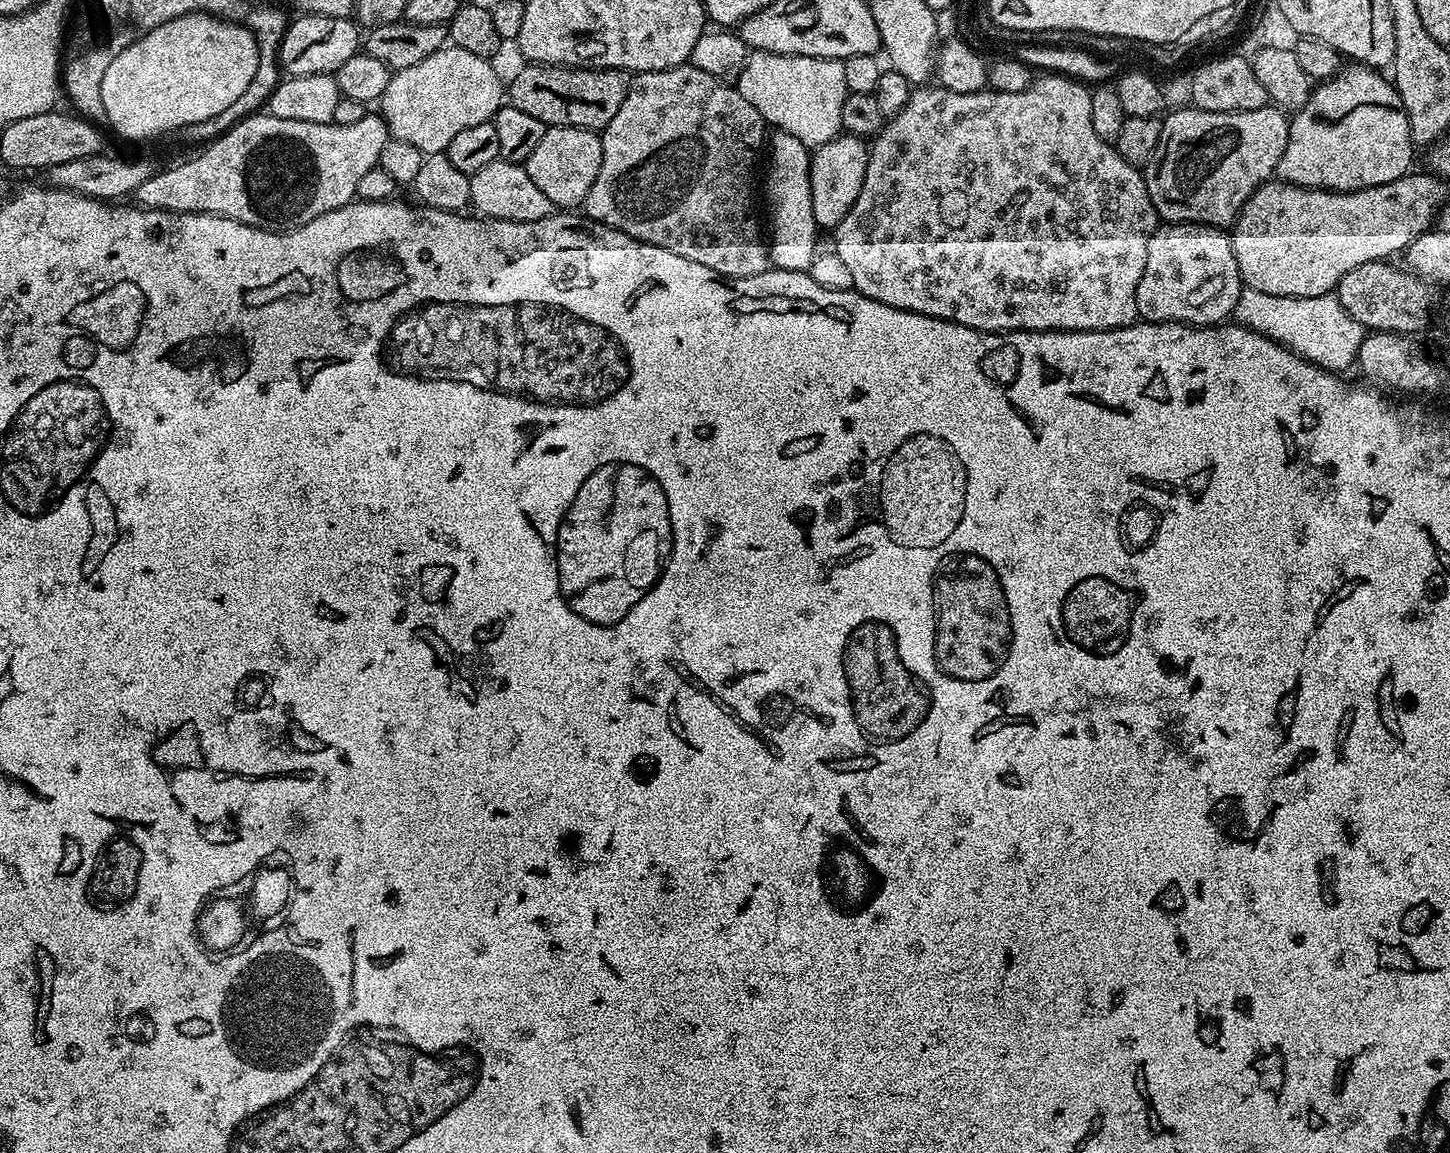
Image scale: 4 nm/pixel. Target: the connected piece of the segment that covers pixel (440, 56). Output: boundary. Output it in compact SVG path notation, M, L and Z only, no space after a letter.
M455 46L439 48L430 58L422 58L418 66L406 66L392 72L392 80L378 101L379 115L383 116L388 135L393 140L410 142L420 152L447 152L451 140L470 126L487 124L506 100L506 88L500 85L500 76L492 69L493 61L487 56L470 54Z

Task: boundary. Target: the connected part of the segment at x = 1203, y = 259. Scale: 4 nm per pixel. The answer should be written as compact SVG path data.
M1164 222L1153 232L1150 242L1146 246L1146 270L1142 270L1142 278L1138 282L1136 291L1136 314L1141 321L1150 324L1191 324L1193 326L1216 326L1227 321L1240 301L1240 292L1246 285L1240 278L1238 258L1234 258L1234 246L1231 235L1219 228L1211 228L1209 224L1174 224Z

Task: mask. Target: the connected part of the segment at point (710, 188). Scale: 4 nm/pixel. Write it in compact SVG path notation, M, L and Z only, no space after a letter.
M691 62L680 64L670 70L654 70L653 72L638 72L629 79L628 93L618 106L618 114L610 118L610 122L599 133L602 142L602 166L598 170L598 178L594 178L594 186L586 194L582 205L582 212L589 221L604 224L624 232L654 246L662 246L682 258L690 258L690 262L702 262L702 266L710 266L720 276L731 278L734 276L753 276L759 272L769 271L769 249L765 241L760 241L760 224L756 221L756 212L752 209L752 179L756 176L756 163L766 152L766 125L762 114L742 98L742 94L731 83L714 78L706 74L706 70L698 70Z

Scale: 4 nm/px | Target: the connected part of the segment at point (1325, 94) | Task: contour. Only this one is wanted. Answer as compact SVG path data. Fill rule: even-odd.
M1344 66L1327 80L1317 83L1308 96L1308 101L1295 109L1288 125L1286 150L1278 162L1274 176L1277 181L1299 188L1322 188L1325 192L1357 192L1363 188L1389 184L1409 175L1413 167L1412 152L1414 153L1414 145L1410 122L1406 118L1402 98L1396 93L1396 85L1375 68Z

